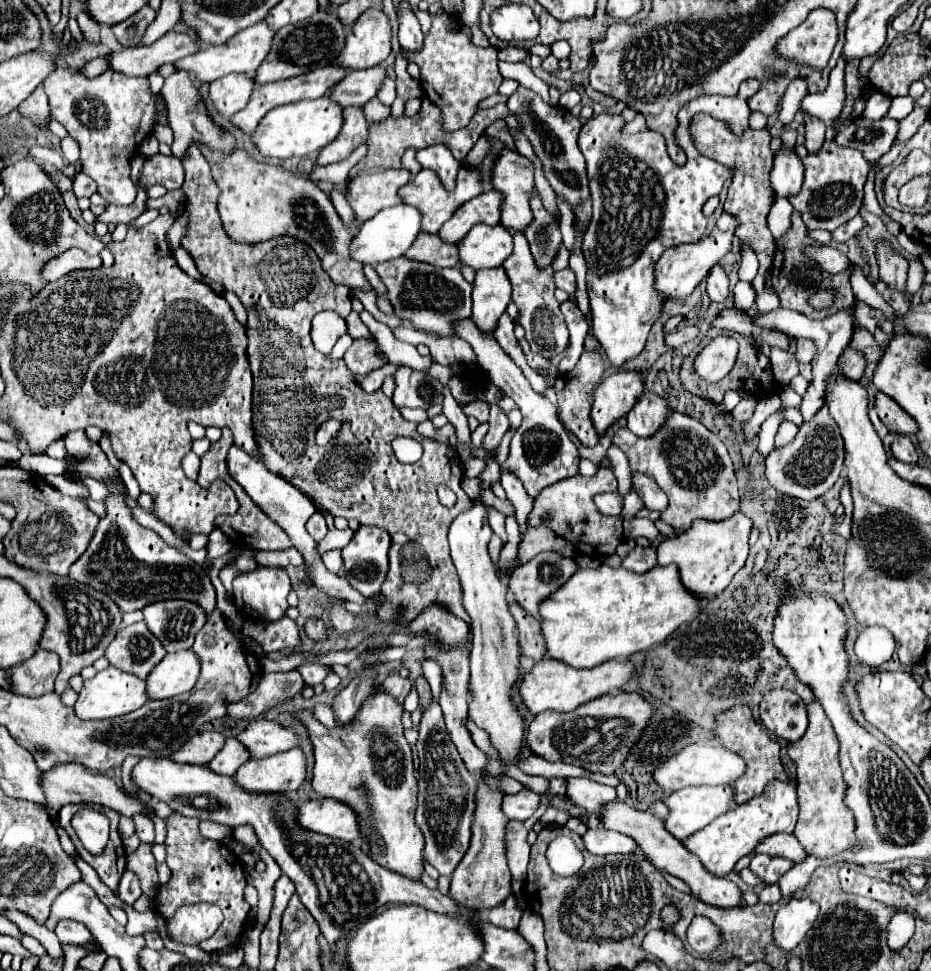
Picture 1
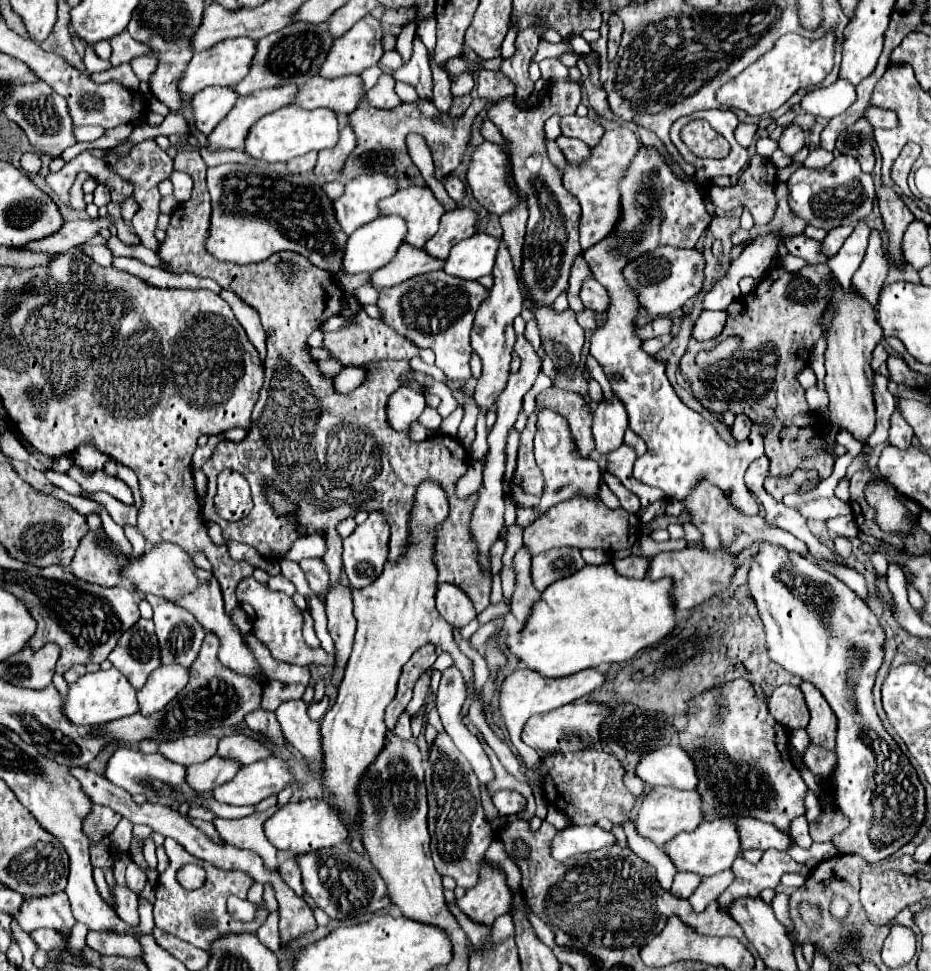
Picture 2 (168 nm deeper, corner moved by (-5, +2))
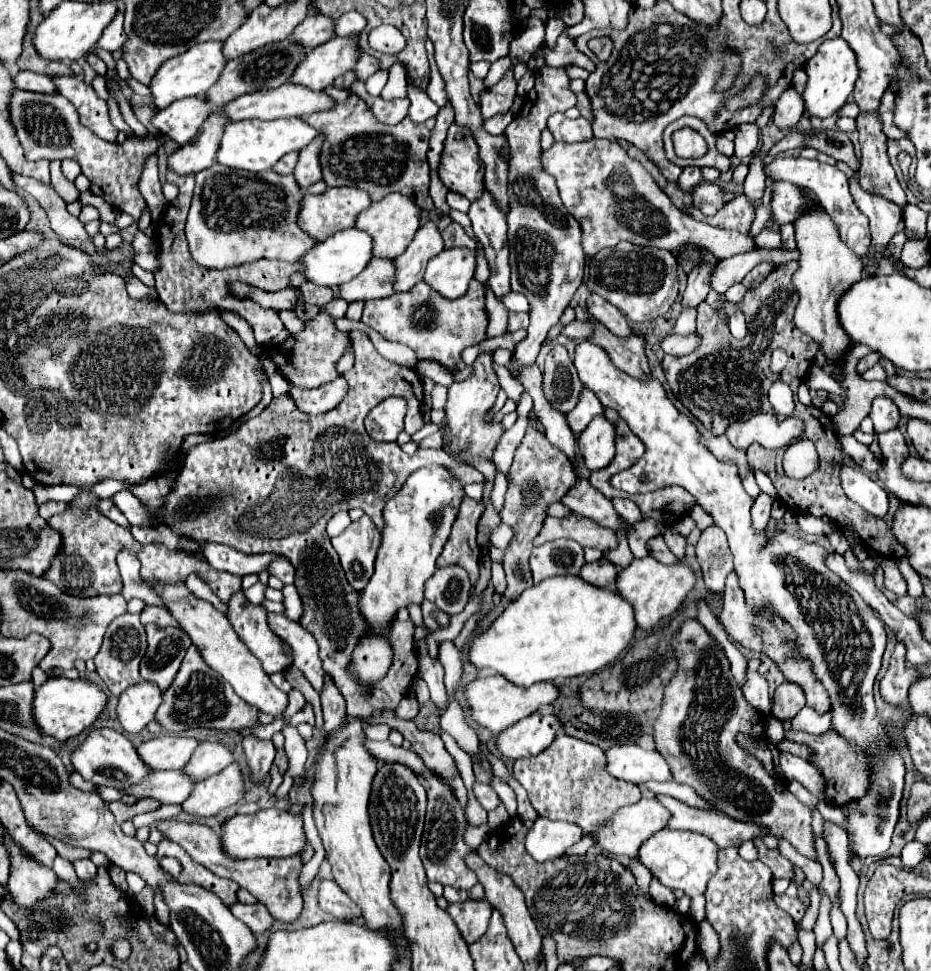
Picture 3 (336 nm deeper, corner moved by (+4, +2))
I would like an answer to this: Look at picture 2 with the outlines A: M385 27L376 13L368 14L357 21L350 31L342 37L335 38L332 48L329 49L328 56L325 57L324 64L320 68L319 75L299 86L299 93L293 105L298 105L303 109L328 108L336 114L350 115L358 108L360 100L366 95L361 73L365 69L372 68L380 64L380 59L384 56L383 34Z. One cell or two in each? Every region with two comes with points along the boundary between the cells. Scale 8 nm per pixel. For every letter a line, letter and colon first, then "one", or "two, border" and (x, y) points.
A: two, border (318, 75), (326, 78), (335, 78), (347, 74), (360, 75)

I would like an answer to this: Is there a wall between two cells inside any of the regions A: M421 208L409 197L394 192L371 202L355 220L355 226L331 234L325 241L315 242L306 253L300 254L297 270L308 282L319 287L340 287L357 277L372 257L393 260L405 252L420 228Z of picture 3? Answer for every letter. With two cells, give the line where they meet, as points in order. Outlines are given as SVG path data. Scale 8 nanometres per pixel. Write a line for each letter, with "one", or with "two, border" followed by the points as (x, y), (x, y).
A: two, border (354, 227), (365, 232), (370, 237), (372, 256)

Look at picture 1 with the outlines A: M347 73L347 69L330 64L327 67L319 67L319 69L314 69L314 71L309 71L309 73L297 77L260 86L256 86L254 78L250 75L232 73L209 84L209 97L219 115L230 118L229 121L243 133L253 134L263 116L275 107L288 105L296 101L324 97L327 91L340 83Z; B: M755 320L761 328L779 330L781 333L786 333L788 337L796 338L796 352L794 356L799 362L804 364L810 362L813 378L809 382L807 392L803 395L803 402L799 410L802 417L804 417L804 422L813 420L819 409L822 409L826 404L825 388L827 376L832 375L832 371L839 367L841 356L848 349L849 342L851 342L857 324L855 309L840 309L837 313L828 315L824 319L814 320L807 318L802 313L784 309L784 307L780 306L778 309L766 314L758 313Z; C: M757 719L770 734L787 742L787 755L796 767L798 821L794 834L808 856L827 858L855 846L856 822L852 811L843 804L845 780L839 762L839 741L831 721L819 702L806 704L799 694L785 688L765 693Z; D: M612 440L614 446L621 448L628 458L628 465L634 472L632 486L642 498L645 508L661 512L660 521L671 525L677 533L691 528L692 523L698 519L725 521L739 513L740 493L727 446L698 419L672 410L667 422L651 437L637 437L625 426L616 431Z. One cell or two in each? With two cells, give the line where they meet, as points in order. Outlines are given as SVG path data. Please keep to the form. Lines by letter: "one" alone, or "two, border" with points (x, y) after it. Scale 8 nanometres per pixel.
A: two, border (255, 85), (246, 103), (230, 118)
B: two, border (796, 338), (805, 337), (814, 345), (815, 351), (810, 362)
C: two, border (807, 704), (806, 729), (799, 738), (787, 743)
D: two, border (634, 472), (646, 472), (664, 492), (667, 497), (667, 505), (661, 512)

